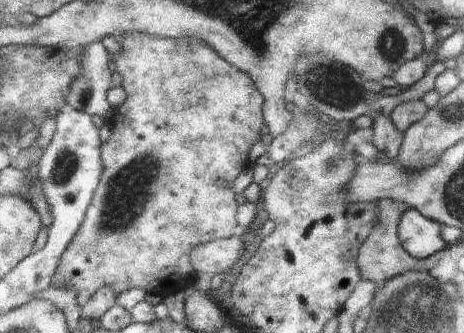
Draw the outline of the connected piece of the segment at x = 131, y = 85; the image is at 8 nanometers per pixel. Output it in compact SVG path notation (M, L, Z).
M143 32L125 33L120 42L120 51L115 55L115 70L123 77L122 87L127 97L125 103L121 103L121 107L114 109L109 120L111 135L105 141L105 177L101 177L101 189L97 189L97 197L92 197L93 209L89 209L89 213L84 217L84 223L61 257L60 267L51 281L51 287L73 289L77 293L77 303L81 307L101 287L111 287L116 296L127 289L139 288L160 297L195 285L198 272L193 269L189 261L189 253L196 246L211 243L216 239L237 238L244 229L239 220L241 197L237 197L237 191L233 189L233 181L239 177L243 169L254 166L253 156L257 149L255 145L261 141L263 136L261 133L265 133L267 126L263 112L265 96L256 88L253 77L245 73L244 69L237 69L232 63L226 62L199 37L171 39Z

